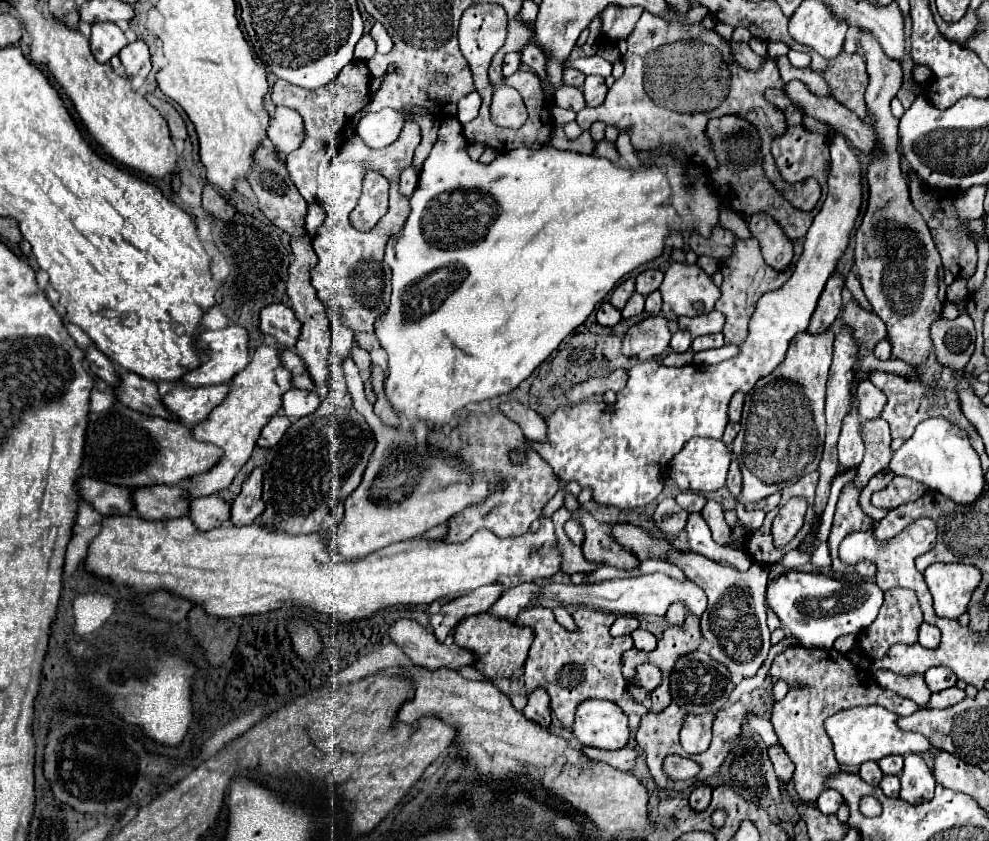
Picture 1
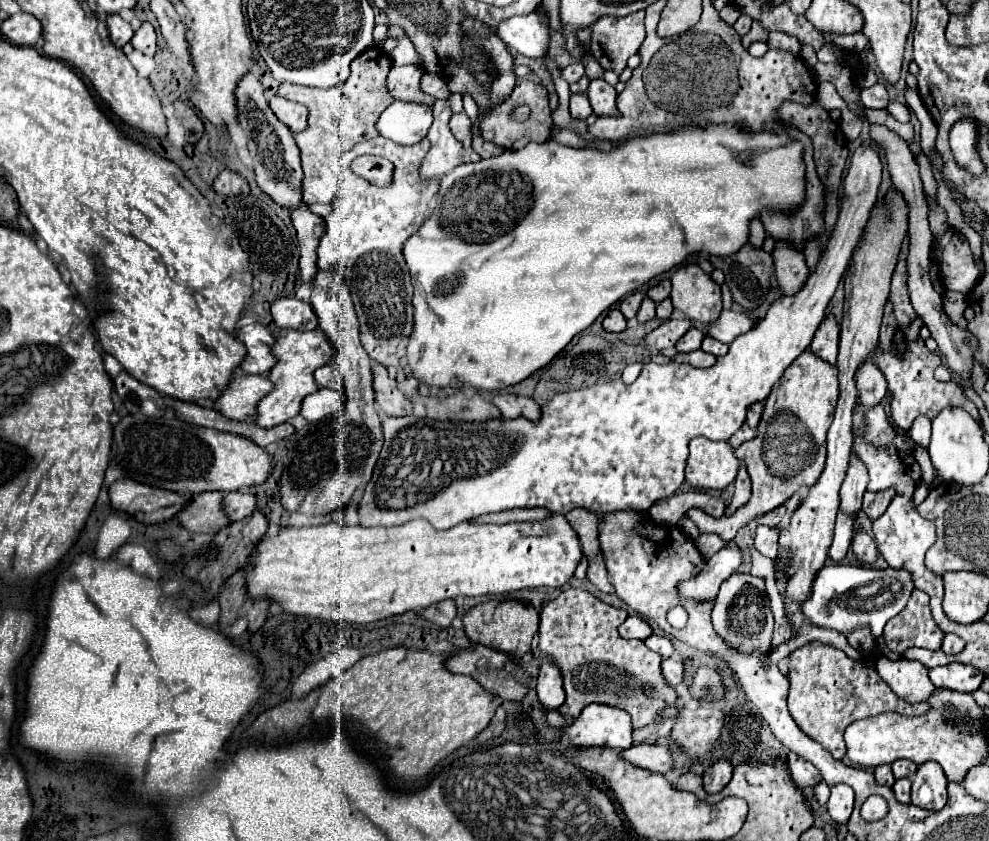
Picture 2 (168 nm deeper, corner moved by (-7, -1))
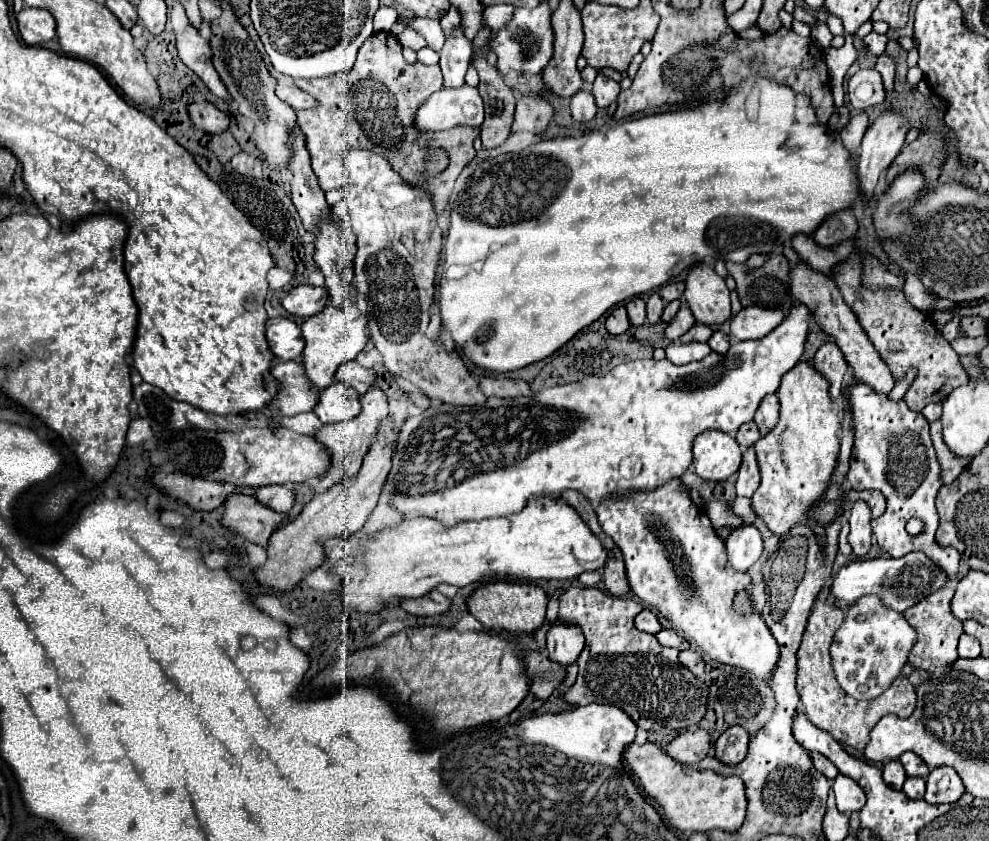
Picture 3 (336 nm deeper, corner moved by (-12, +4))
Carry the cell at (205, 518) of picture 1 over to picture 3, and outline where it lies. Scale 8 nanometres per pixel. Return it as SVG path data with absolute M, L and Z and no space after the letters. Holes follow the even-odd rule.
M263 486L255 490L259 504L267 504L275 512L287 512L293 506L293 490L287 486Z

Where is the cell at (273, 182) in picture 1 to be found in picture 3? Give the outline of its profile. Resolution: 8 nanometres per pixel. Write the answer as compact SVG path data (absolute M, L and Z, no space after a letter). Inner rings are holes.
M223 2L223 14L211 22L211 50L213 50L213 64L217 74L221 76L223 84L229 90L229 96L237 102L239 114L249 118L253 122L253 142L259 148L259 152L265 156L267 166L273 170L285 168L291 160L291 150L287 150L287 134L295 130L295 110L287 106L283 100L275 96L275 78L265 68L265 62L261 54L257 52L255 44L227 6Z

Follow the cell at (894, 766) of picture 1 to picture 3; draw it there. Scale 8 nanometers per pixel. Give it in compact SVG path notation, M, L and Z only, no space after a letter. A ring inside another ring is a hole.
M905 752L905 754L901 754L901 764L903 764L903 768L905 768L905 772L909 774L909 776L927 776L929 774L929 768L927 768L927 764L917 756L917 754L913 754L913 752Z

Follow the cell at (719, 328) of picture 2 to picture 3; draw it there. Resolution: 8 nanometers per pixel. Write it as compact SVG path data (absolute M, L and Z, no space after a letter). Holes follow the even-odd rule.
M761 306L741 308L731 316L731 336L735 340L757 340L767 336L785 318L779 310L763 310Z

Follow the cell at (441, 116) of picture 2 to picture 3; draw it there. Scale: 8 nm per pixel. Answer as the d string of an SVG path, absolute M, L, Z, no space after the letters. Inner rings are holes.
M457 28L453 32L453 36L449 36L445 40L445 46L439 54L441 56L439 66L441 66L443 78L445 78L443 88L457 88L457 86L465 84L465 74L467 74L467 68L471 62L471 54L473 54L471 42L463 36L461 28Z

